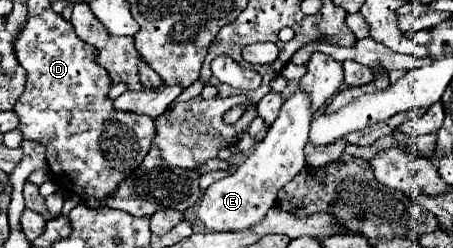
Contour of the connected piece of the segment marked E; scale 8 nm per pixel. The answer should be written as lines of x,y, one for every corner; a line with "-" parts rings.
299,88
283,102
279,118
271,124
267,136
255,146
255,150
247,156
243,164
237,166
233,174
223,180
213,182
197,208
199,220
211,232
225,232
225,230
247,230
261,222
271,206
275,206
275,198
281,186
285,186
301,168
305,166
303,148
309,142
309,124
311,124
311,98
309,94

